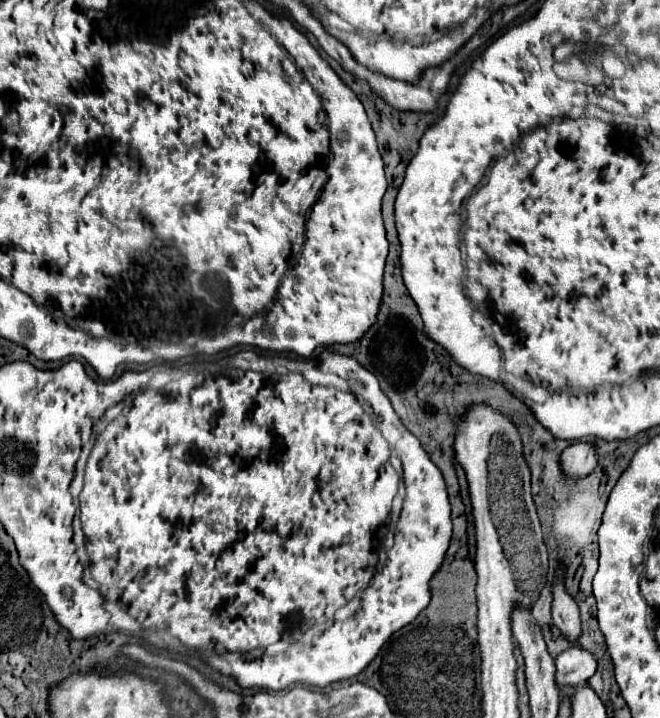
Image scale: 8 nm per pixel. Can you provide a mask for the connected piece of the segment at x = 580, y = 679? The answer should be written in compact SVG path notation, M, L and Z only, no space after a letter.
M571 647L565 653L561 653L555 659L555 665L557 685L561 689L569 689L575 683L585 683L597 671L597 659L593 657L593 653L581 647Z

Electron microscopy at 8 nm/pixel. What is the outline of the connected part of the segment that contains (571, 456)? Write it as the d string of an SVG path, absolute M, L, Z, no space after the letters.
M573 443L561 453L561 471L567 479L581 479L587 477L597 465L595 447L589 443Z

